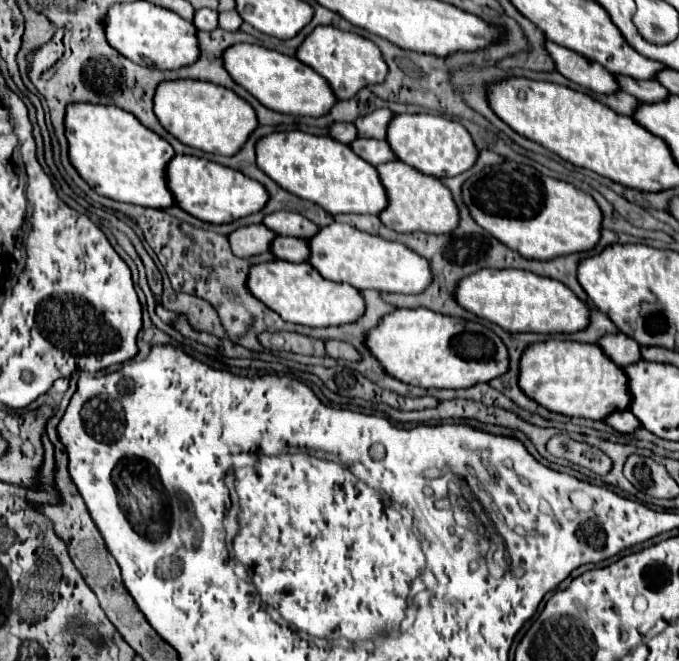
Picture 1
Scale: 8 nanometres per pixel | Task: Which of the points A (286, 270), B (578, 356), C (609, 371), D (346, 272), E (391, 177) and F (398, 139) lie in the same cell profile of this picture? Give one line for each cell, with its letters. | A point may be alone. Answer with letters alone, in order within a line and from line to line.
A
B C
D
E
F

